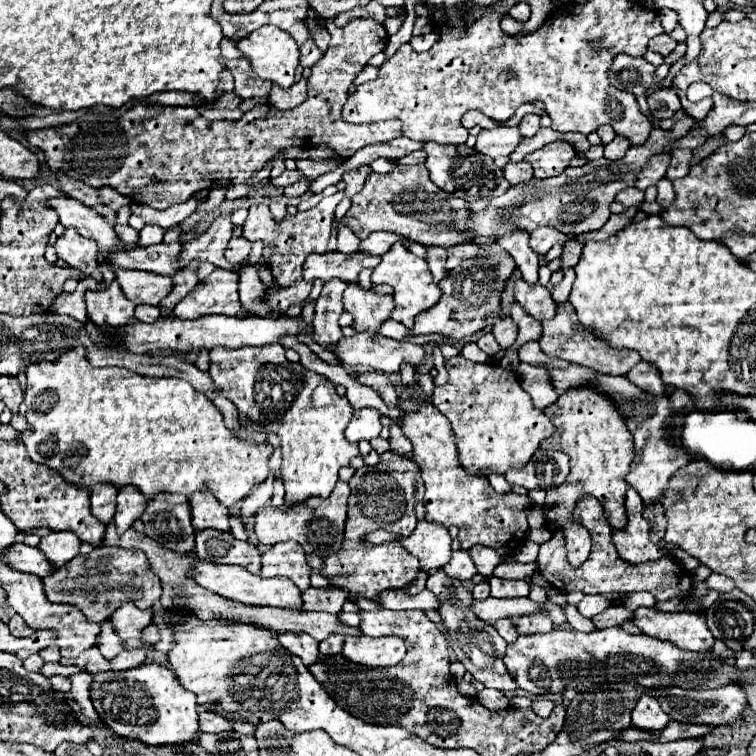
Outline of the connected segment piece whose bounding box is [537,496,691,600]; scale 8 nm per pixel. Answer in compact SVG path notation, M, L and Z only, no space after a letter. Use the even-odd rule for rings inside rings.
M583 496L573 510L573 520L579 522L581 526L585 526L591 536L593 536L593 548L589 558L579 566L573 568L567 562L565 556L565 534L563 530L555 530L551 540L543 542L539 546L539 556L537 556L537 568L539 572L545 576L545 580L555 586L557 590L563 592L573 592L573 590L581 590L583 594L629 594L629 592L639 592L639 590L647 590L651 592L657 600L667 600L677 596L681 590L689 590L691 586L691 578L683 578L685 570L681 568L681 564L671 558L671 556L663 556L659 560L651 560L651 562L643 562L643 564L629 564L625 560L619 558L613 540L611 540L611 526L603 514L601 502L593 496Z

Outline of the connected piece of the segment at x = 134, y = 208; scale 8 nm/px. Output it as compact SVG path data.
M195 194L187 202L171 206L167 210L155 210L155 208L151 208L147 204L137 204L137 202L131 202L129 206L131 206L131 212L135 216L145 220L145 224L157 224L161 228L173 228L173 226L177 226L179 222L183 222L187 216L191 216L197 210L199 194Z

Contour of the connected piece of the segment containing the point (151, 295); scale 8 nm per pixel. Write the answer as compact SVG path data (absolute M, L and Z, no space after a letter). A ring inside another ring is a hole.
M117 268L117 282L125 296L135 304L159 306L163 298L173 292L173 280L161 274L151 274L143 270L123 270Z

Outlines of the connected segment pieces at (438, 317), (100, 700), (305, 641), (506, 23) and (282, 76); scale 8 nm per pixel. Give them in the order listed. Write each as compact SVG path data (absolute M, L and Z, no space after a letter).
M491 244L485 246L483 254L475 260L461 262L455 270L451 270L449 278L439 282L439 288L443 290L441 300L431 306L429 310L423 310L415 316L415 324L409 330L411 336L419 334L441 334L447 338L463 340L471 336L473 332L485 328L485 316L491 312L499 312L499 300L501 292L505 288L505 280L511 276L515 268L515 262L509 254L499 250L499 246Z
M141 664L129 670L93 674L91 702L101 720L117 734L143 744L185 744L197 740L195 694L179 684L179 678L161 664Z
M281 632L277 634L279 638L279 644L283 648L287 648L291 654L299 656L303 660L305 666L309 666L311 662L317 660L317 642L309 636L309 634L303 634L303 632Z
M507 14L507 16L503 18L501 26L503 26L503 32L507 32L507 34L519 34L519 32L523 30L525 22L519 22L519 20L515 20L515 18L511 18L511 16Z
M271 24L261 26L239 40L237 48L251 62L259 78L271 80L281 88L289 88L295 82L293 76L299 66L299 46L285 30Z

